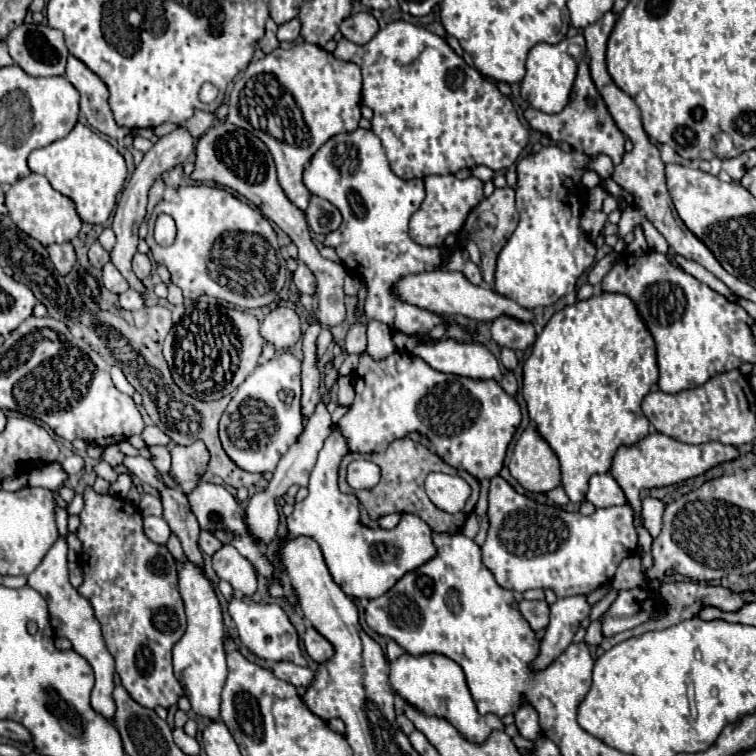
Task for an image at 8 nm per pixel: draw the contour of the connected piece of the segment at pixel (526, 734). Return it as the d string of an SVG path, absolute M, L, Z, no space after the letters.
M524 705L524 707L520 707L516 713L514 713L514 717L516 717L516 727L518 727L518 733L524 737L524 739L528 739L528 741L536 741L542 733L540 733L540 725L538 725L538 715L536 715L536 711L530 707L530 705Z

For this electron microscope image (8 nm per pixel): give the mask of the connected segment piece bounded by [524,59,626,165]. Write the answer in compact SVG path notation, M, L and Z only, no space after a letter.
M582 59L578 63L578 75L576 75L576 83L574 83L574 91L570 95L570 103L560 111L560 113L554 113L554 115L548 115L548 113L542 113L538 109L532 109L528 107L524 111L524 119L528 121L528 125L540 133L546 133L550 139L558 141L558 143L568 143L572 149L578 149L578 151L584 151L586 155L600 155L600 153L606 153L614 165L620 163L620 155L624 155L624 133L620 133L620 129L616 127L612 115L608 113L600 93L596 91L594 87L594 81L590 77L590 69L588 69L588 61Z

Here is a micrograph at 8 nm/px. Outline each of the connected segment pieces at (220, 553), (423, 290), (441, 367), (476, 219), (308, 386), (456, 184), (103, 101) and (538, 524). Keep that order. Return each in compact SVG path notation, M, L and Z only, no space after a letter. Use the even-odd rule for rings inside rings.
M222 545L212 555L212 567L216 575L224 581L228 581L236 595L250 597L256 591L256 569L252 569L252 563L244 559L232 545Z
M428 271L428 273L414 273L412 277L400 277L396 281L396 289L392 289L400 301L408 301L410 305L416 305L420 309L428 309L432 313L460 313L470 319L482 319L482 321L494 321L500 315L508 315L520 321L532 321L534 315L520 307L516 301L510 301L502 297L500 293L486 289L486 287L476 287L468 283L468 279L462 273L446 273L446 271Z
M454 339L440 341L436 345L416 345L412 355L426 361L440 373L452 373L470 379L494 379L500 381L502 371L498 359L482 343L458 343Z
M504 187L504 189L494 189L494 193L490 197L486 197L474 211L472 215L468 217L464 229L466 229L466 235L464 235L464 243L466 239L472 239L480 253L482 253L482 277L484 281L492 287L494 285L494 267L496 267L496 257L500 253L500 249L506 245L506 241L510 239L510 235L514 233L518 225L518 211L516 211L516 205L514 205L514 189L512 187ZM486 213L494 215L494 223L486 221Z
M312 323L304 333L304 361L302 361L302 417L308 419L314 413L314 407L320 397L320 371L316 359L316 337L320 333L320 325Z
M430 175L424 179L426 185L426 199L420 205L420 209L410 219L410 237L424 247L438 247L444 243L444 239L452 233L458 233L470 213L472 207L476 207L484 199L484 183L476 177L458 179L454 175Z
M68 55L66 65L66 79L78 89L80 93L80 113L88 119L88 123L98 129L100 133L106 133L112 139L122 139L124 135L130 134L130 129L118 127L110 105L108 105L108 89L104 81L94 75L80 59L74 55Z
M496 475L490 481L488 491L488 537L482 545L482 561L492 571L500 587L524 593L528 589L552 589L556 597L572 597L590 593L606 585L620 565L622 559L630 557L638 547L638 533L632 519L632 507L606 507L596 509L592 515L584 517L580 513L564 511L558 505L544 505L526 495L520 495L508 481Z

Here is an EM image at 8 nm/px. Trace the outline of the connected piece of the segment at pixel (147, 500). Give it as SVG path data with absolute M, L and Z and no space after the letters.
M144 493L142 495L142 501L138 505L140 513L146 517L146 515L156 515L156 517L162 517L162 501L160 497L156 495L150 495L150 493Z

